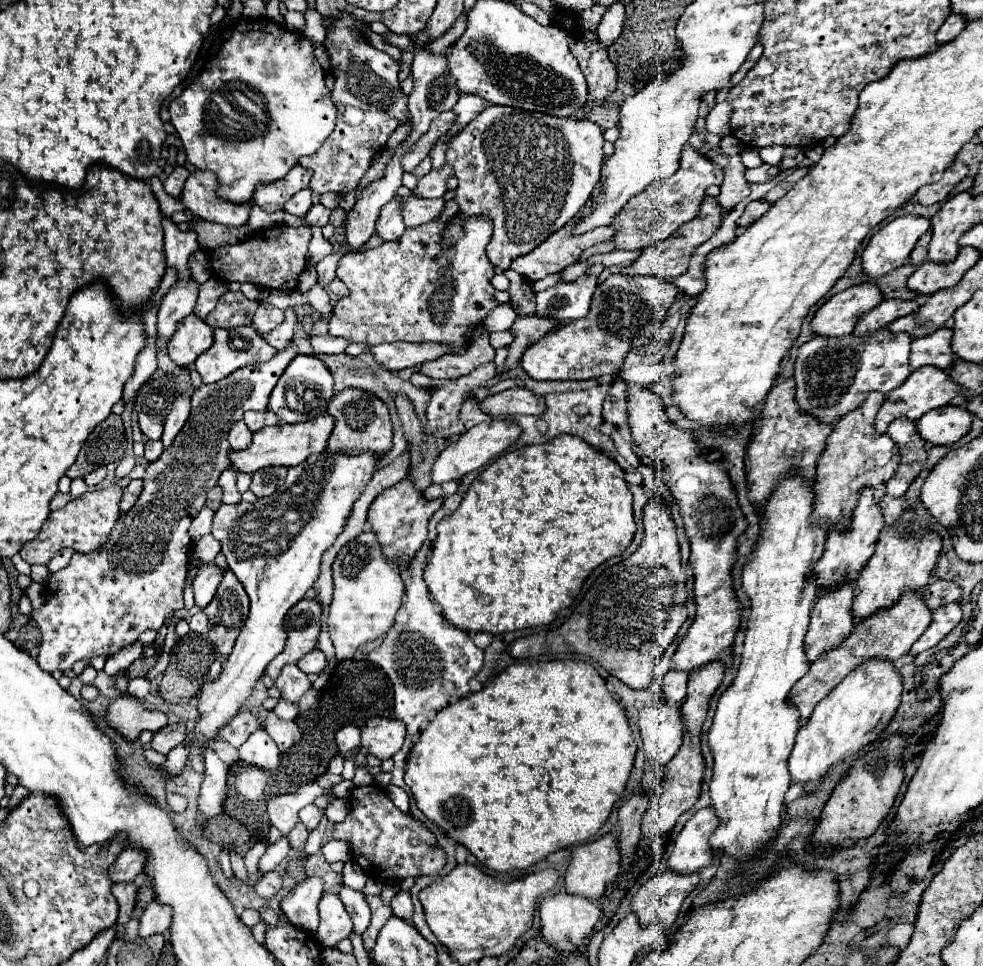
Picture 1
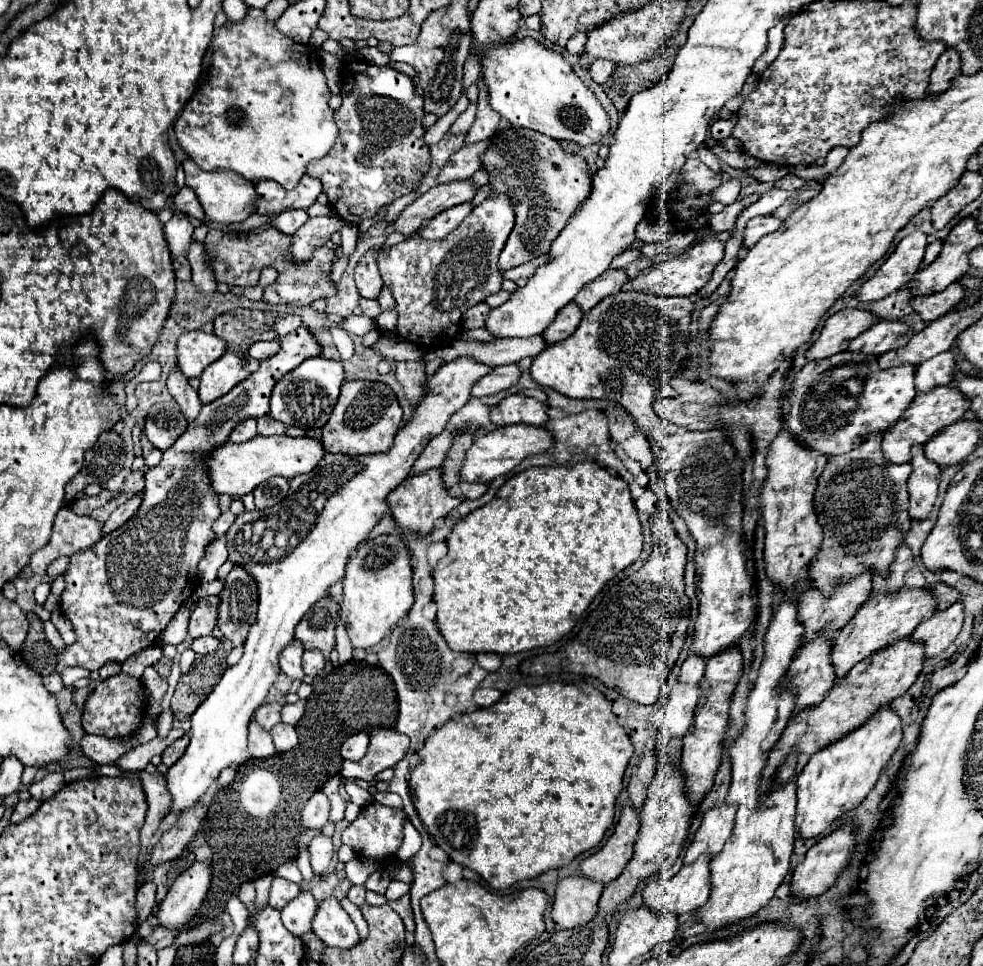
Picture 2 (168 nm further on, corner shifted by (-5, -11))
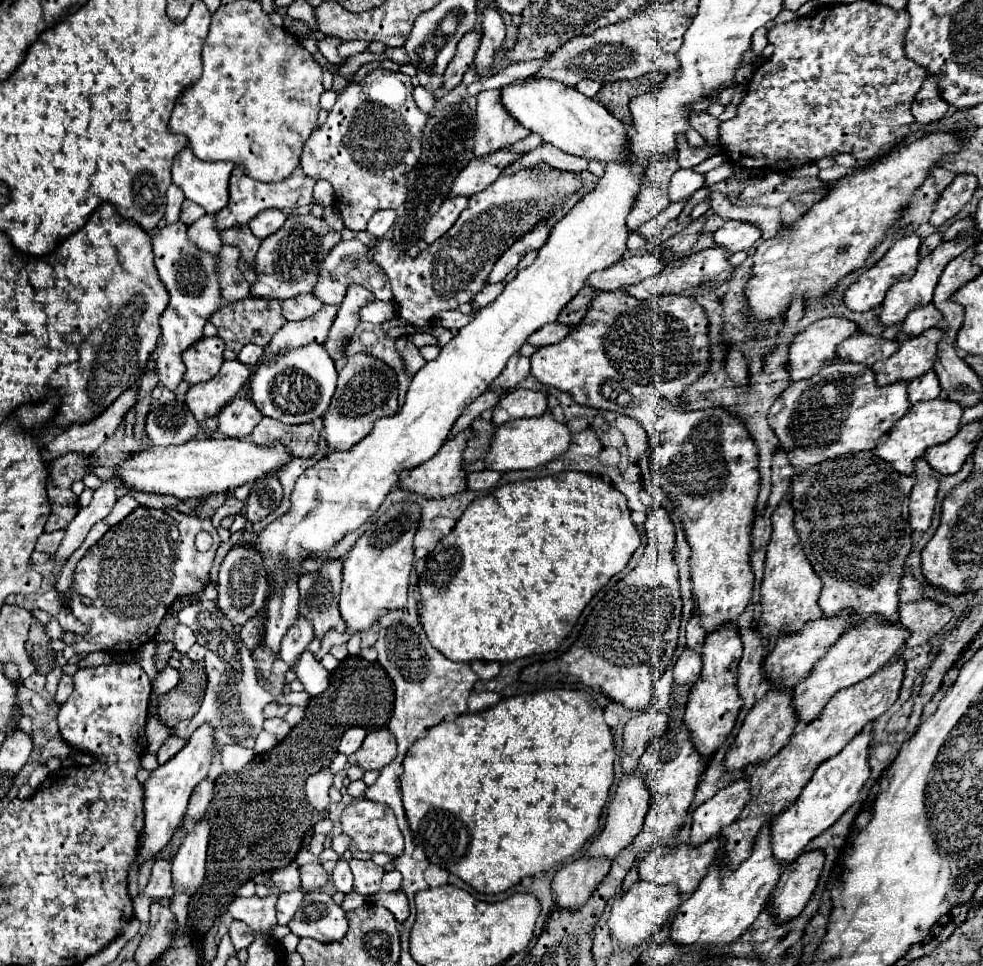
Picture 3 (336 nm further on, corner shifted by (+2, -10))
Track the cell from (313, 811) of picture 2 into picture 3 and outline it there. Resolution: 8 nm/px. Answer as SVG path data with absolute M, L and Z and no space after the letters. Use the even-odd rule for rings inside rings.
M329 769L311 775L305 783L305 795L315 811L327 811L329 807L329 789L333 785L333 775Z

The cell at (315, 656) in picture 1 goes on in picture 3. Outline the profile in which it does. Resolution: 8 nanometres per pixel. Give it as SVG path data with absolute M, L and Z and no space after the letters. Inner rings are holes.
M297 619L297 625L291 629L291 633L287 633L287 639L283 639L281 659L289 667L295 667L297 659L301 657L303 651L307 651L307 647L309 647L311 641L313 641L311 623L307 623L305 619Z

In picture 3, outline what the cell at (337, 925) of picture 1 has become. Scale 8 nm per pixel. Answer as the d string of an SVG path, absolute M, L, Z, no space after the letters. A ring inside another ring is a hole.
M323 891L305 893L305 899L289 923L297 937L311 937L323 943L339 941L347 933L345 911Z

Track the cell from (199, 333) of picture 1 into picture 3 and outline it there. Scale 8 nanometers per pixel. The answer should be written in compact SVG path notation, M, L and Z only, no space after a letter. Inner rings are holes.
M201 337L189 349L183 351L183 363L187 367L185 381L195 385L213 377L223 363L223 339L221 337Z

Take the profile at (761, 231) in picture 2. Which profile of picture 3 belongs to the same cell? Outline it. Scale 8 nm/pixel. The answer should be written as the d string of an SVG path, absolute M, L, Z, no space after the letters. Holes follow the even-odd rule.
M727 221L721 229L715 231L715 243L725 247L727 251L745 251L751 249L759 239L759 227L753 227L753 223L743 221Z

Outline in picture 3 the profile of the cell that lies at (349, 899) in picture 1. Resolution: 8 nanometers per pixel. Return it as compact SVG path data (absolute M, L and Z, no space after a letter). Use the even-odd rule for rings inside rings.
M337 861L337 867L331 875L337 891L341 893L351 893L353 891L353 875L351 875L351 869L349 869L349 863L347 861Z

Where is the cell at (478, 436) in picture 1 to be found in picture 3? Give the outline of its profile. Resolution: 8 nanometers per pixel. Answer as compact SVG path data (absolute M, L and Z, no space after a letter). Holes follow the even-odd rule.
M547 411L541 417L535 419L513 419L503 425L499 425L491 437L489 449L483 455L485 467L505 473L511 469L535 469L555 457L561 455L561 451L567 451L571 443L571 431L567 425L557 423L553 415Z

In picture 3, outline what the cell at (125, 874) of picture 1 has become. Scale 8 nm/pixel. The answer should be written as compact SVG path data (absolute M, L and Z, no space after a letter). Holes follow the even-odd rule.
M205 779L203 783L199 783L195 787L195 791L193 791L193 795L189 799L189 805L187 805L187 813L185 813L183 821L181 821L181 827L187 825L187 821L197 823L199 819L203 819L205 811L209 809L211 799L213 799L213 783Z

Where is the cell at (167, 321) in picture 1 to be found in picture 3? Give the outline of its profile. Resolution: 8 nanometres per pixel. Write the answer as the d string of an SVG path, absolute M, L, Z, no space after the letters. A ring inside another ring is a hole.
M203 215L199 221L189 225L187 237L191 243L195 243L201 251L205 251L209 255L217 255L221 249L219 231L215 229L215 217L211 217L211 215Z

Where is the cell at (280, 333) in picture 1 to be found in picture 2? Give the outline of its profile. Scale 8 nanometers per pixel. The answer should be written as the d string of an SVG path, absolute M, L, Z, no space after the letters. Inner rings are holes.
M272 340L272 342L256 342L256 344L250 346L248 354L252 358L256 358L256 360L266 360L266 358L278 354L278 348L280 348L278 340Z

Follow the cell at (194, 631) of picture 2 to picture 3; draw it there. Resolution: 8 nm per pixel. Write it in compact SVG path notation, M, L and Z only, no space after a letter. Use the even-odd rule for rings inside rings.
M177 625L177 629L175 629L175 649L177 649L179 653L187 653L189 647L191 647L195 641L197 641L197 635L195 635L195 631L193 631L191 627L187 627L187 625Z

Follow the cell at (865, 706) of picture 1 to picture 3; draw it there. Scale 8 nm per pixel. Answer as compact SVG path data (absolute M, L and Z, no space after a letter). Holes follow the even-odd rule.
M863 729L861 733L857 733L843 751L839 751L835 757L823 761L811 781L803 787L801 795L779 815L773 817L773 827L771 827L771 835L773 835L773 855L785 863L785 861L793 861L797 859L805 845L817 837L819 833L823 833L827 827L831 827L855 801L857 795L861 791L861 787L867 783L871 767L867 763L869 759L869 745L873 739L873 731L871 729Z

